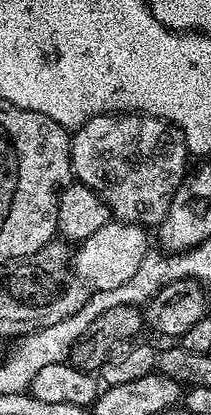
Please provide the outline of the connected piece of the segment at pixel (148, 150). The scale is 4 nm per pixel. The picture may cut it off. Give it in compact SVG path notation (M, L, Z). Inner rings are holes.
M107 113L104 115L91 115L88 121L84 121L73 132L70 140L70 170L73 178L77 182L83 183L88 189L95 191L105 203L110 204L110 214L115 220L124 223L136 223L147 229L157 228L158 224L168 213L168 205L172 205L172 197L176 193L176 189L182 184L182 180L188 174L188 166L186 167L186 159L188 160L188 152L186 143L182 139L182 133L178 128L172 126L165 119L155 119L153 117L143 117L137 113Z

